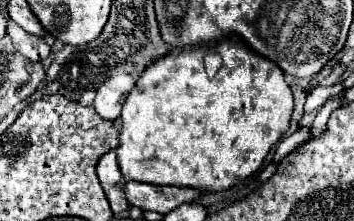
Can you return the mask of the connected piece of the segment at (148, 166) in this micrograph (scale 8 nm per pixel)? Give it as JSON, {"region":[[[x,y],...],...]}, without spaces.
{"region":[[[236,34],[216,44],[224,66],[214,78],[206,76],[204,56],[212,44],[200,44],[176,54],[152,58],[140,74],[122,106],[120,146],[116,150],[122,176],[150,184],[194,186],[202,192],[226,190],[260,170],[270,148],[286,134],[292,114],[292,90],[282,70],[268,58],[256,54]]]}

